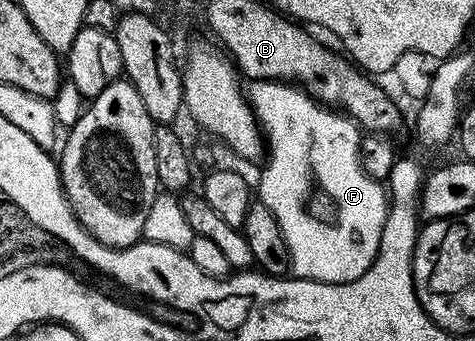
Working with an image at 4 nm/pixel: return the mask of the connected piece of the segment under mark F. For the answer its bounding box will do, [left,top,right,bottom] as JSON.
[247,82,387,282]

